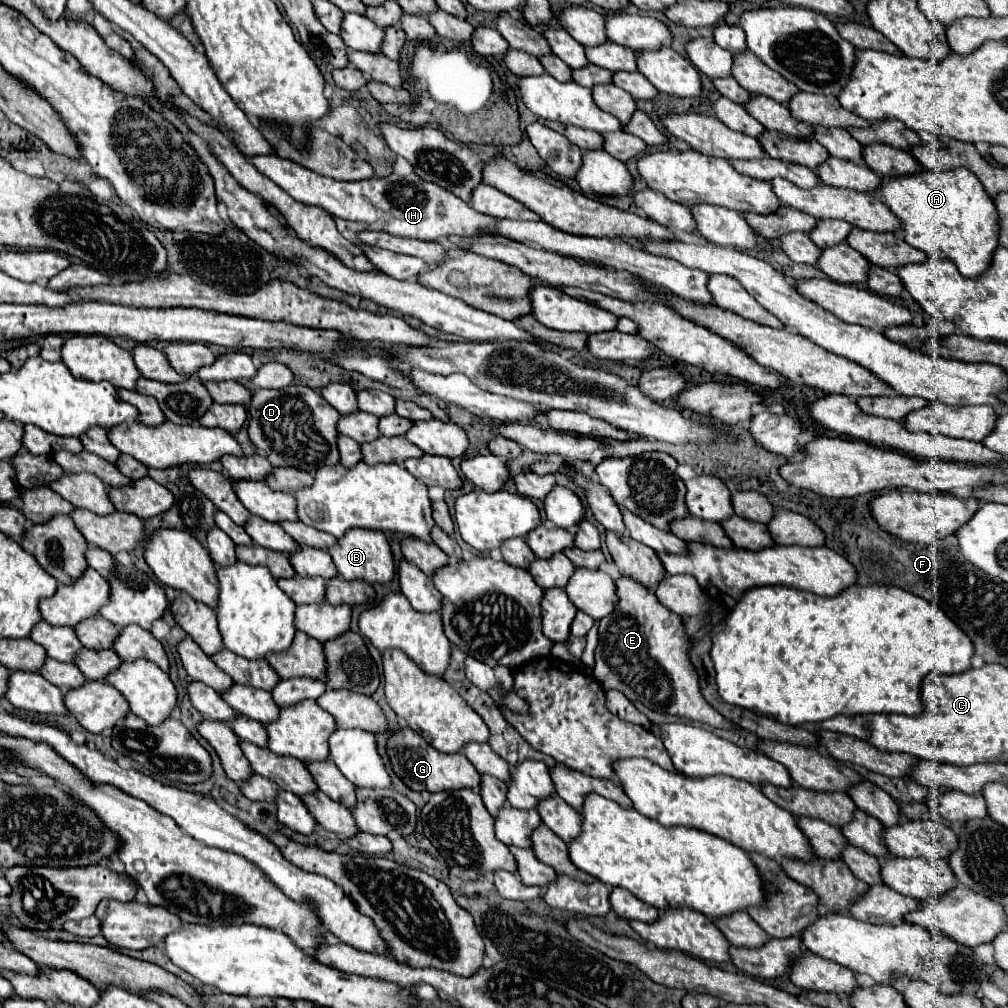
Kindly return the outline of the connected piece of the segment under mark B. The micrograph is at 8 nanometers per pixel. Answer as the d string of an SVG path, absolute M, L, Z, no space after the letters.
M349 530L349 534L343 534L337 540L337 546L331 546L327 550L333 558L333 564L345 580L365 580L369 584L385 584L393 578L395 566L393 566L393 556L389 542L385 534L379 530Z

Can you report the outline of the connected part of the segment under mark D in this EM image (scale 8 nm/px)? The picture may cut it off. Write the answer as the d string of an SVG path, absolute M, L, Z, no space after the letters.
M291 384L285 386L285 390L253 390L247 410L249 438L257 452L263 454L273 466L295 466L315 474L319 466L335 466L339 462L339 432L335 424L341 414L309 386Z

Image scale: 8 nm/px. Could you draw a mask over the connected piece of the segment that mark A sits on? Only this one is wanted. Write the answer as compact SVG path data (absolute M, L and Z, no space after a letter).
M921 168L909 176L885 178L875 190L879 200L901 220L903 240L923 252L943 254L953 260L965 278L975 278L987 270L991 256L999 246L999 220L985 188L965 168L949 172L931 172Z

